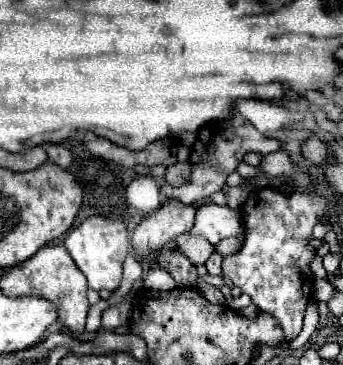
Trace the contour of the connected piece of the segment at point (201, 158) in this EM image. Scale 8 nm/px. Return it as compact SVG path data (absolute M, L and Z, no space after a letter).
M235 113L229 119L221 119L221 121L213 121L207 123L199 133L197 133L197 143L191 149L191 179L187 185L175 189L171 185L163 185L161 193L169 199L177 199L181 203L199 203L203 199L209 199L213 193L221 191L225 185L225 179L237 169L237 165L243 161L245 153L273 153L279 151L279 141L277 139L269 139L265 135L261 135L247 119L243 119L239 113Z

